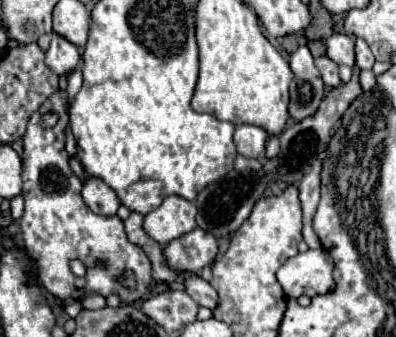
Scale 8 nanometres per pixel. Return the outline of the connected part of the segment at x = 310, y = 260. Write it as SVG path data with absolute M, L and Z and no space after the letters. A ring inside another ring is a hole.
M324 248L300 252L288 258L278 270L278 282L288 298L320 296L334 290L332 258Z

